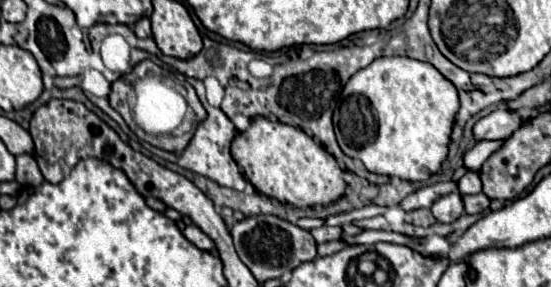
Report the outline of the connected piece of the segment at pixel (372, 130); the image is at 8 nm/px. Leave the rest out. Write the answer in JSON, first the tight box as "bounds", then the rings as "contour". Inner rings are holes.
{"bounds":[337,56,457,182],"contour":[[[399,56],[377,58],[353,74],[341,92],[337,142],[347,156],[361,160],[375,174],[421,182],[447,158],[457,108],[457,90],[431,64]],[[363,96],[371,112],[363,108]]]}

